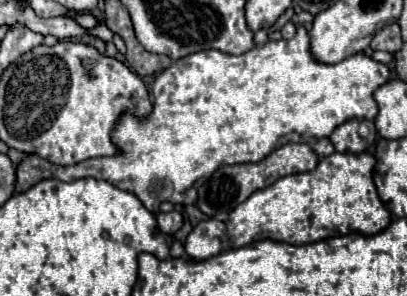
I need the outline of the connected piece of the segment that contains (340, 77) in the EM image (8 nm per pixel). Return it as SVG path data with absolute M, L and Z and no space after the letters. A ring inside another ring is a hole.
M302 25L292 39L268 41L262 47L252 47L238 57L216 49L198 51L174 61L156 77L152 85L150 115L136 117L126 111L118 117L112 129L112 143L118 147L116 155L96 157L68 167L54 165L38 155L26 155L16 169L16 191L24 193L42 179L74 181L82 177L94 177L134 193L150 213L158 213L162 201L172 201L174 193L186 193L196 179L204 177L206 173L214 173L220 165L258 163L286 143L306 143L310 139L310 145L314 145L314 141L330 137L338 125L352 117L374 119L378 107L372 93L384 85L388 77L390 69L366 57L364 53L356 53L336 65L318 63L310 53L310 39Z

